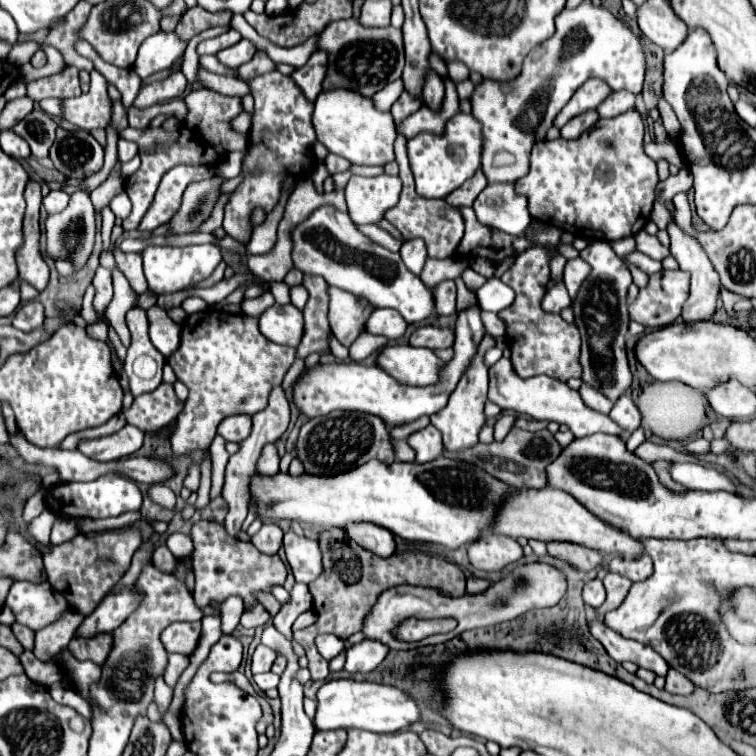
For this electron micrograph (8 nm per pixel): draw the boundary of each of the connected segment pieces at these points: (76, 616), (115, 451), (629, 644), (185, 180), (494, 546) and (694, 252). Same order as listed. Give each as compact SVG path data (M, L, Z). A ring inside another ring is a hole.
M69 608L61 620L57 620L55 624L43 628L37 632L37 640L35 640L35 648L33 654L41 660L41 662L49 662L61 648L65 648L69 644L69 640L75 636L77 626L83 622L81 612Z
M125 426L117 434L95 438L95 440L81 440L77 450L93 460L99 462L113 462L137 452L143 444L143 432L135 426Z
M591 620L589 630L605 646L607 654L615 662L629 660L629 662L635 662L641 668L647 668L647 670L655 672L657 676L667 674L669 664L649 644L643 644L643 642L637 642L637 640L627 640L627 638L619 636L611 628L607 628L603 624L603 620Z
M203 164L201 166L175 166L175 168L171 168L163 176L159 190L155 194L155 200L153 200L151 208L147 210L147 214L143 216L139 230L151 232L151 230L159 228L161 224L167 224L171 220L171 216L179 210L181 196L185 192L185 188L191 182L205 180L211 176L213 176L213 170Z
M487 534L483 540L467 546L469 562L481 572L501 572L505 566L517 562L523 556L523 548L517 540L499 534Z
M675 220L669 222L667 226L667 232L671 236L671 254L675 256L675 260L679 262L679 268L689 272L691 274L691 292L689 292L689 298L683 306L683 320L685 322L695 322L695 320L707 320L713 316L715 312L715 302L717 302L717 294L721 290L721 284L719 284L719 274L715 272L707 252L703 252L703 246L699 244L699 240L695 240L691 234L683 232Z

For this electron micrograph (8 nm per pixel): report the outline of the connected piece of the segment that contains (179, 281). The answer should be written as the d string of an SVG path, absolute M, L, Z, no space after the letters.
M199 244L199 246L147 246L143 252L143 270L149 282L149 290L155 294L169 294L183 290L203 278L207 278L217 264L221 262L221 250L215 244Z

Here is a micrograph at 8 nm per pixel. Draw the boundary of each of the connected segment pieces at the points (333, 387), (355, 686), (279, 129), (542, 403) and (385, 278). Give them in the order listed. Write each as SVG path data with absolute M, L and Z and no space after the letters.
M479 308L461 312L455 326L455 356L451 362L445 364L441 372L441 382L435 386L407 386L399 384L393 376L383 372L379 366L365 366L357 362L347 364L323 364L307 370L305 378L301 378L295 386L295 404L299 410L309 416L325 416L333 410L351 410L351 412L367 412L373 416L379 416L387 428L397 428L403 424L409 424L421 416L431 416L445 408L449 394L455 390L463 370L471 362L471 354L477 352L477 346L485 334L485 326L479 318Z
M331 680L325 682L317 692L317 730L337 730L337 728L359 728L377 734L391 734L407 730L411 724L421 720L421 708L417 700L395 686L375 684L375 682L355 682L355 680Z
M277 70L253 78L247 82L253 90L255 98L255 116L253 126L249 132L249 150L243 160L243 170L249 174L255 168L261 168L261 174L251 174L249 182L243 182L232 195L224 207L223 230L239 242L249 242L251 224L249 216L251 210L261 206L267 212L273 210L277 204L277 192L281 192L281 182L287 174L307 176L313 168L315 158L311 146L315 142L315 130L311 124L313 104L305 100L301 90L295 86L291 76L283 76Z
M501 358L497 364L493 364L489 368L489 400L499 404L501 408L509 408L515 410L519 414L527 414L535 420L553 420L559 424L567 424L569 430L581 438L581 436L589 436L595 432L605 432L605 434L625 434L623 428L619 428L619 424L615 424L615 420L611 420L607 414L595 412L593 408L587 408L587 404L583 404L581 396L577 390L571 390L565 382L559 382L555 378L549 376L535 376L535 378L519 378L513 372L511 360L509 358Z
M327 204L293 230L293 262L303 274L323 276L327 284L363 296L377 308L399 310L409 324L425 322L435 310L431 290L419 276L407 270L399 254L369 240L355 228L349 214L327 208Z

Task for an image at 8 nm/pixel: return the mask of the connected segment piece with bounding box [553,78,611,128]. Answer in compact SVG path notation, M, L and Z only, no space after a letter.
M591 78L587 80L571 98L571 102L557 114L553 126L557 128L563 128L571 118L583 114L583 112L589 112L589 110L597 110L597 106L611 94L609 86L603 82L603 80L597 80L597 78Z

